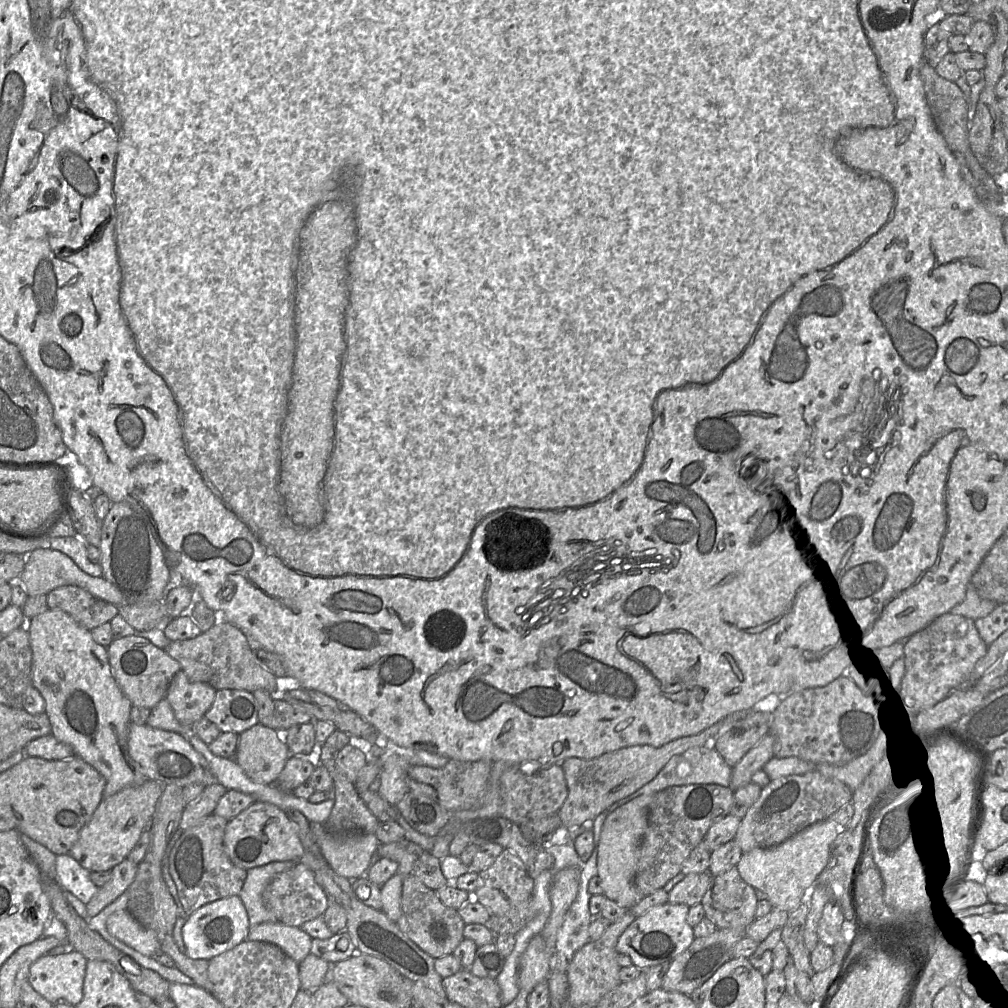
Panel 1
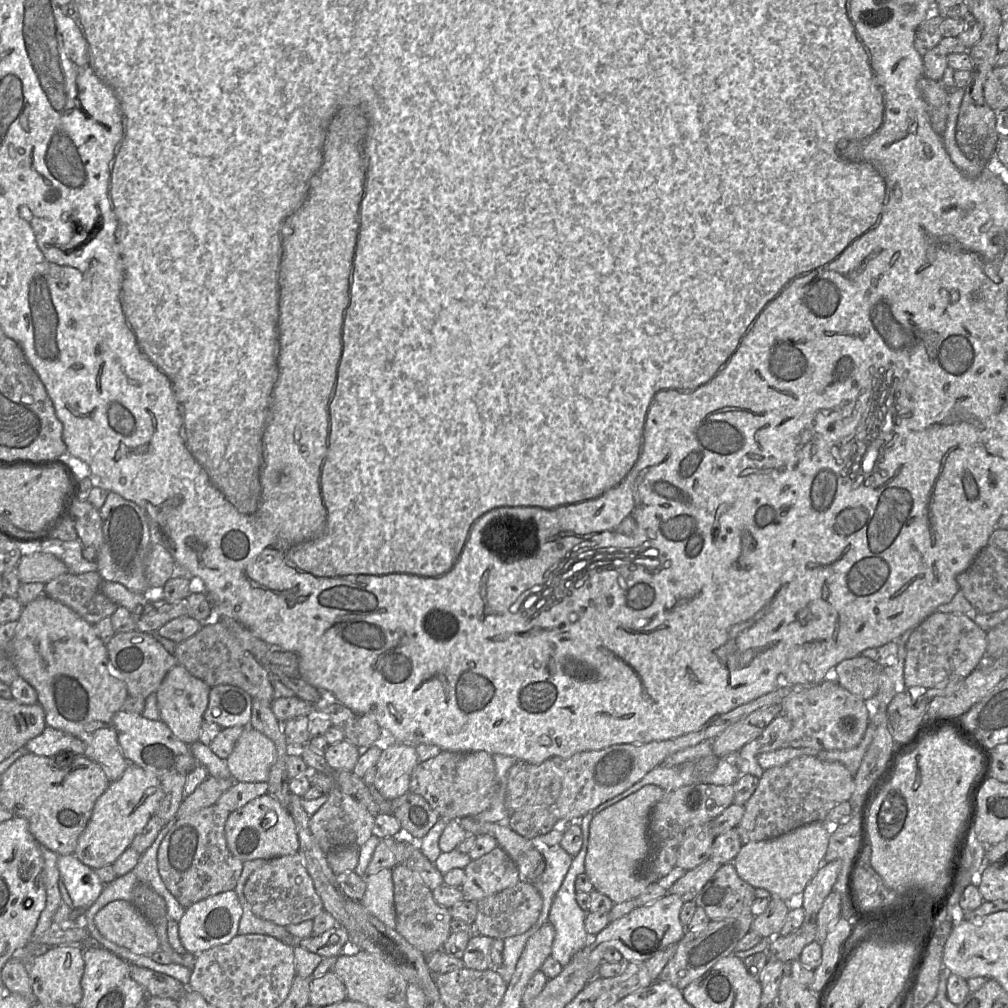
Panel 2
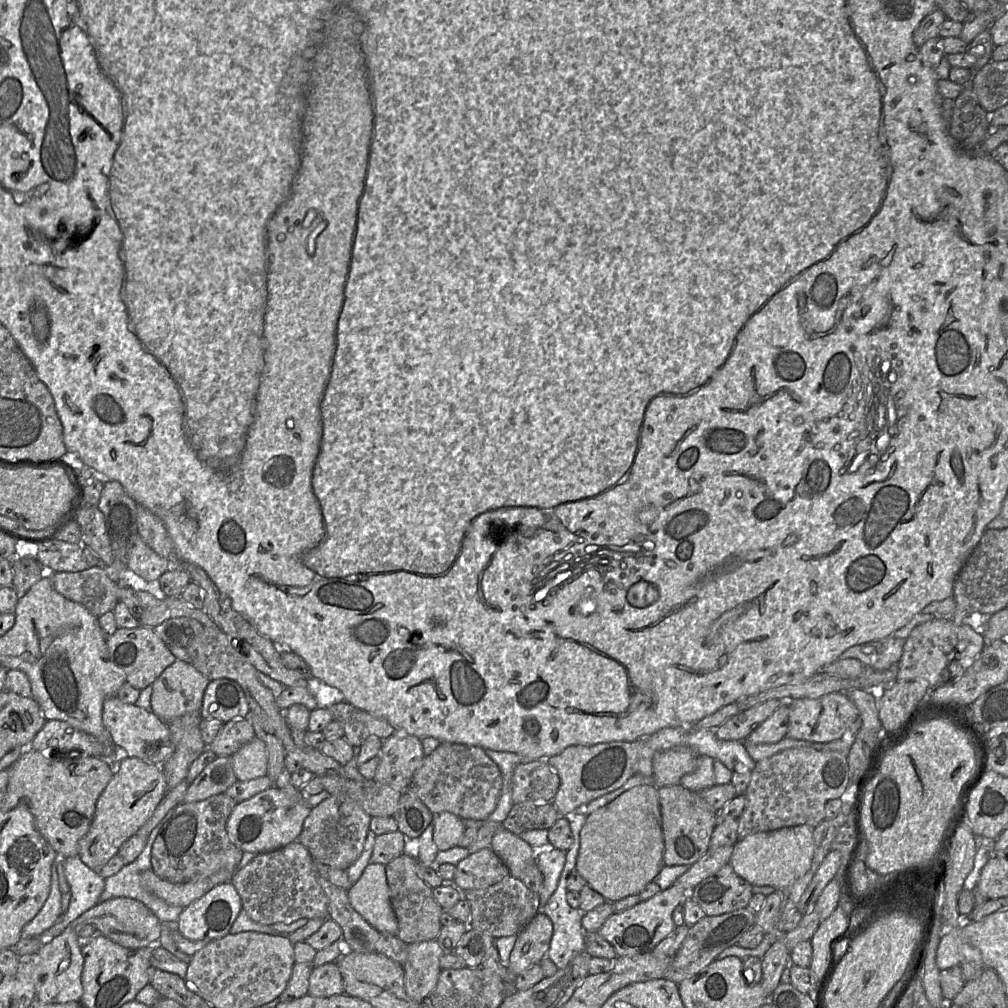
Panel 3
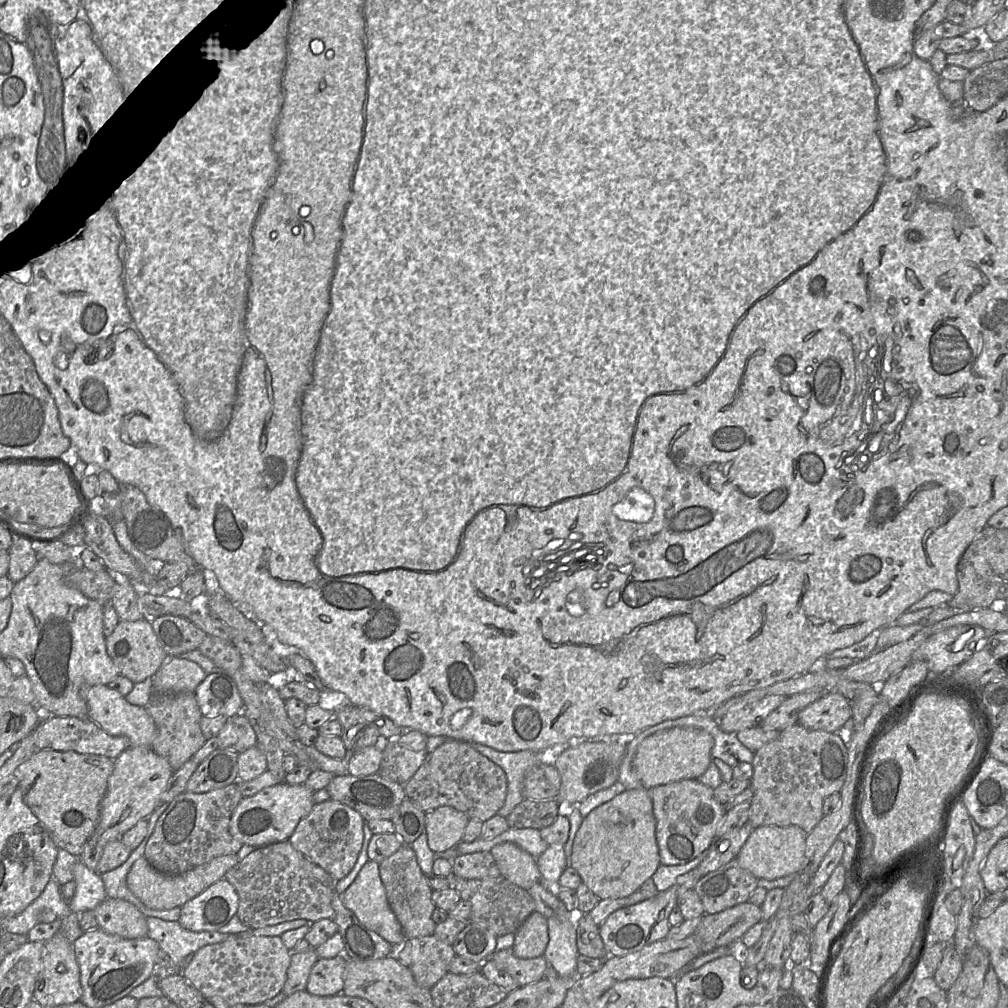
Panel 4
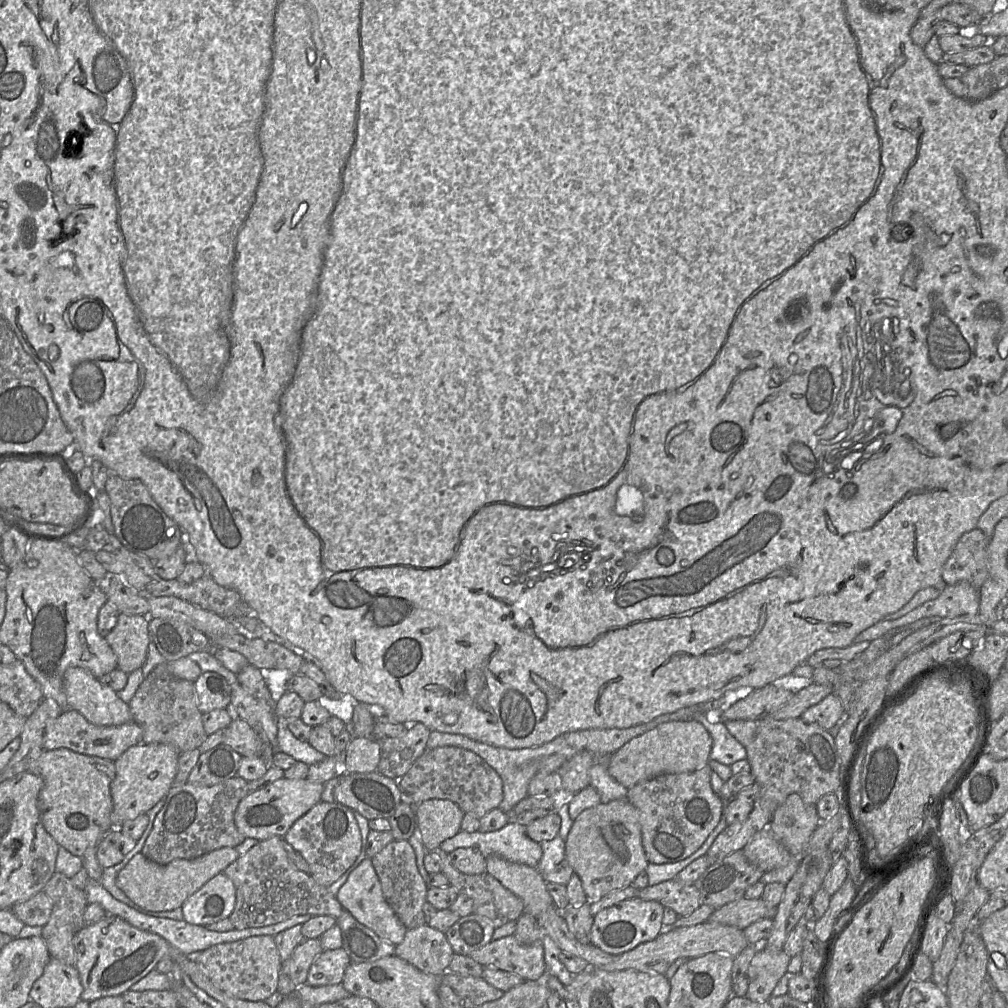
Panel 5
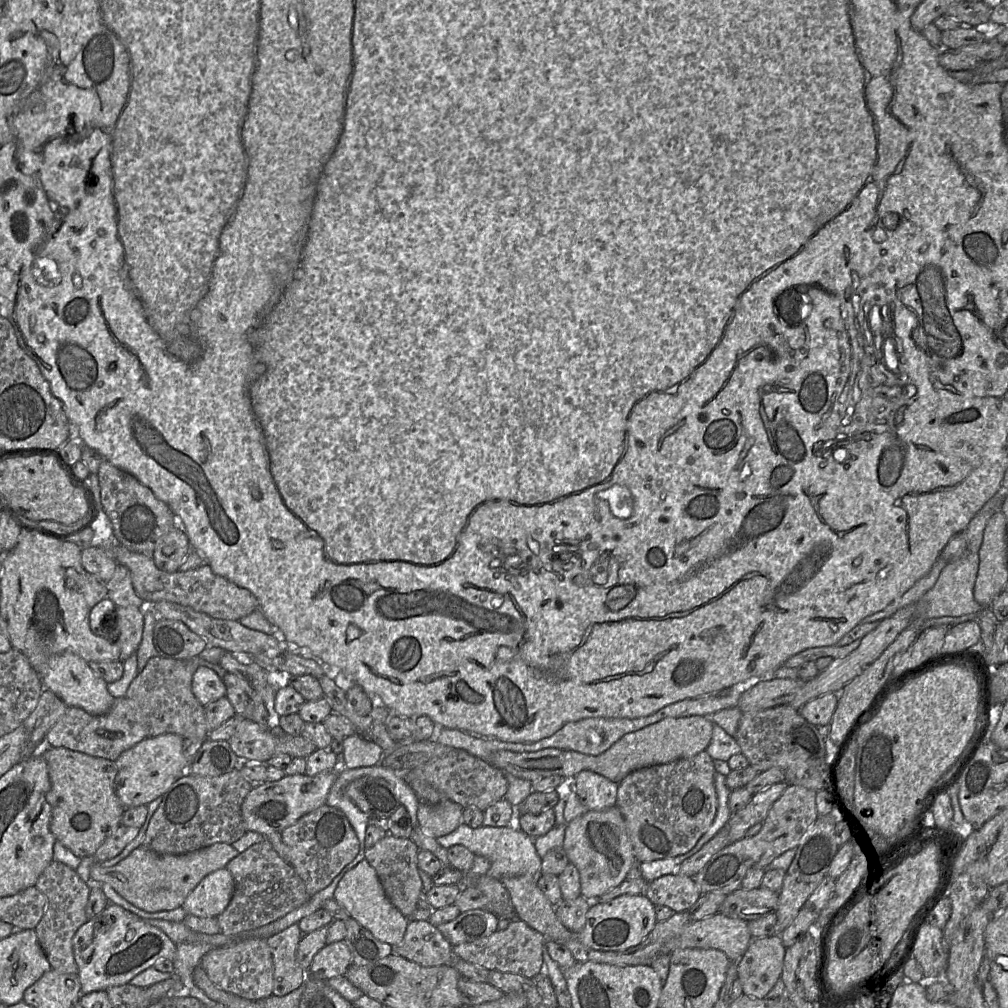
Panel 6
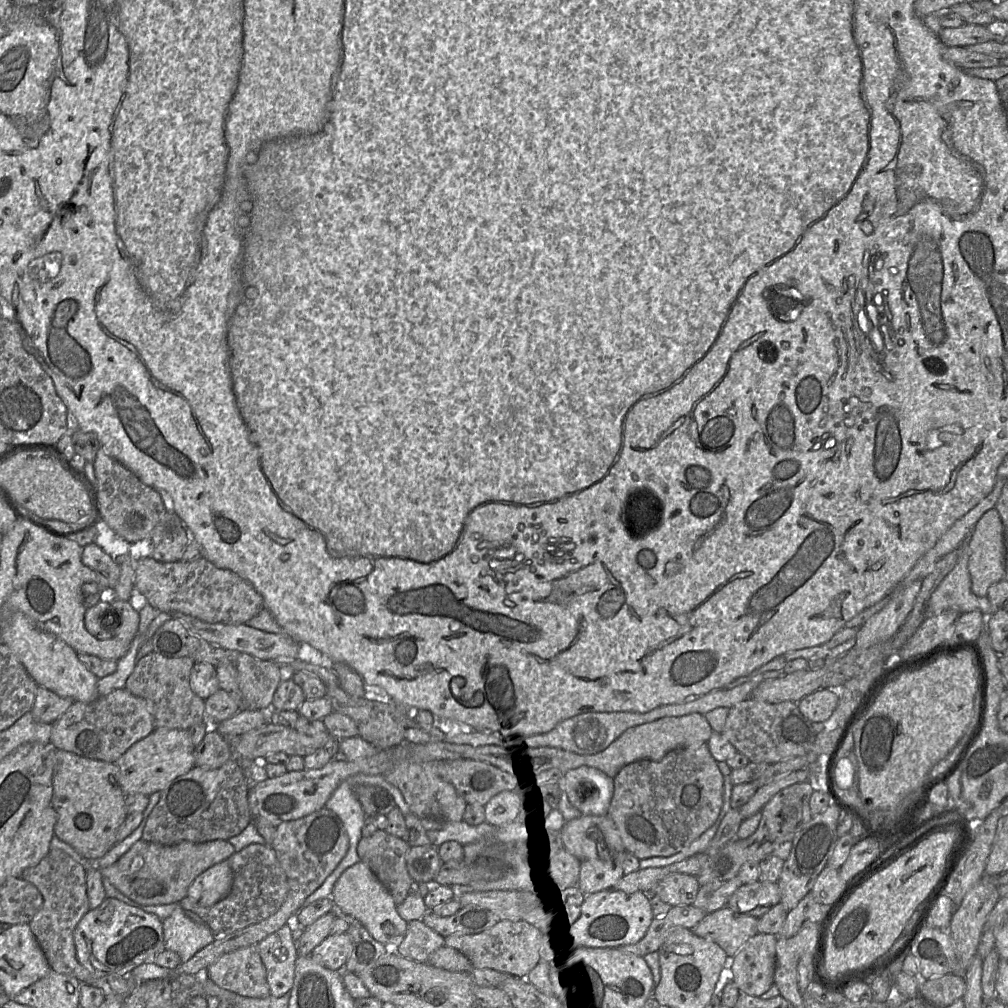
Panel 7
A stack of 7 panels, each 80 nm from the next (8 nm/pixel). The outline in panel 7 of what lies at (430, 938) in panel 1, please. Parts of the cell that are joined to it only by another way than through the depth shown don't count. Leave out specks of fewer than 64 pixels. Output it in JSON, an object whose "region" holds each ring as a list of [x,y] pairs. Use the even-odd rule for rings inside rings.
{"region":[[[377,829],[371,836],[362,837],[357,846],[360,861],[365,863],[377,876],[391,894],[396,905],[401,904],[416,885],[406,867],[406,854],[410,847],[406,840],[381,829]]]}

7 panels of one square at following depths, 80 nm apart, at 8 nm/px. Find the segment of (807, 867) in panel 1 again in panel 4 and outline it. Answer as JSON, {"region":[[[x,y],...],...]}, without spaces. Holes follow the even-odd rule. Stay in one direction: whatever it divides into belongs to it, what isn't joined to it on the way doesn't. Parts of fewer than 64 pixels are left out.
{"region":[[[763,826],[754,829],[736,859],[757,879],[775,880],[803,870],[807,833],[799,826]]]}

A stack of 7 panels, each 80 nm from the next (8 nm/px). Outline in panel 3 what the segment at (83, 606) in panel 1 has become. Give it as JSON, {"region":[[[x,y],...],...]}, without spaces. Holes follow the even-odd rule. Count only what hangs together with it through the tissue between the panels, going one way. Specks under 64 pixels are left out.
{"region":[[[103,566],[80,572],[47,571],[54,589],[63,597],[83,605],[99,618],[113,611],[118,603],[118,581],[113,580]]]}

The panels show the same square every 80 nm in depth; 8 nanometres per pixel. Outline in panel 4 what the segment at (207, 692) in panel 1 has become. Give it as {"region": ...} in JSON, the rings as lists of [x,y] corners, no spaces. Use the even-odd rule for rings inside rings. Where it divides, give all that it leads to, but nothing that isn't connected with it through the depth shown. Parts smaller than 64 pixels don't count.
{"region":[[[168,656],[152,677],[154,693],[195,693],[207,675],[193,661]]]}

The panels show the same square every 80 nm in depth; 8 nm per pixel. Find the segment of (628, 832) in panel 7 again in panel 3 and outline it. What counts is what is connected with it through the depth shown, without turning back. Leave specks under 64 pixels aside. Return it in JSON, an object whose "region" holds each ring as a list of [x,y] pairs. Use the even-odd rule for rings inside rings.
{"region":[[[680,783],[658,789],[664,839],[664,864],[693,865],[710,847],[712,833],[717,825],[717,811],[698,792]]]}

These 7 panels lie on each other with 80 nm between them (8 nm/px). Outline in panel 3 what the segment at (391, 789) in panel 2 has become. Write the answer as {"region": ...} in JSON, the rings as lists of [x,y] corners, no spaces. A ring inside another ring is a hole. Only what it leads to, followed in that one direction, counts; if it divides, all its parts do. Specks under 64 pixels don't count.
{"region":[[[396,732],[383,740],[374,780],[404,793],[424,758],[422,739]]]}

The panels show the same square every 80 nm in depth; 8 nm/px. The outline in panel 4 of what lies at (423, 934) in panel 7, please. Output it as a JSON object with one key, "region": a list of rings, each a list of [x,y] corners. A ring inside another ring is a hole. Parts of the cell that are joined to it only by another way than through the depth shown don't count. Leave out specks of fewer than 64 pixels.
{"region":[[[435,935],[405,939],[401,947],[394,948],[395,957],[412,973],[416,983],[431,989],[444,975],[449,972],[451,960],[456,955],[451,945],[441,941]]]}

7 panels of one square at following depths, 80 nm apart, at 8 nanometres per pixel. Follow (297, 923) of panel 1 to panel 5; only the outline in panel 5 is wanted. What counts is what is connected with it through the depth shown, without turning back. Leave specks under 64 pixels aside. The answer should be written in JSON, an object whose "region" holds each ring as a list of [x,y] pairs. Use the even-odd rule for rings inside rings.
{"region":[[[282,837],[259,841],[228,865],[224,873],[236,890],[235,907],[228,918],[236,930],[270,926],[306,914],[337,919],[343,912],[337,898],[326,887],[316,883],[309,874],[298,870],[290,861],[282,845]]]}

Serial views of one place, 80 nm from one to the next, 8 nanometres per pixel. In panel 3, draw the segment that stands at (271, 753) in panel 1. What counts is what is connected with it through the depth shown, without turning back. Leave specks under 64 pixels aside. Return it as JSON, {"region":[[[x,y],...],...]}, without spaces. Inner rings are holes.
{"region":[[[255,737],[231,755],[234,773],[239,781],[248,781],[267,775],[266,744]]]}

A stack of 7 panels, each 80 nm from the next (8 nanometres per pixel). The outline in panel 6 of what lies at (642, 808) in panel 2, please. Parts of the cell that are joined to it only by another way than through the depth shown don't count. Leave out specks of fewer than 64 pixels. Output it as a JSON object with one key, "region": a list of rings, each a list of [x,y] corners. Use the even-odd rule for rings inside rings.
{"region":[[[616,806],[602,811],[587,811],[567,823],[563,848],[579,871],[581,896],[594,901],[620,885],[636,861],[625,820]]]}

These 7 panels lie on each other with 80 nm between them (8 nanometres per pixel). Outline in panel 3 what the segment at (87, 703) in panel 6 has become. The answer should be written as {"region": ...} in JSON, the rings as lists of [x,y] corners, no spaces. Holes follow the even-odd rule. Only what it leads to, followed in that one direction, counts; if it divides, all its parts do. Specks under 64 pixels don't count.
{"region":[[[118,696],[107,698],[103,703],[102,720],[112,737],[113,745],[123,751],[124,756],[136,757],[142,761],[162,767],[174,752],[167,723],[160,720],[152,710],[126,704]]]}

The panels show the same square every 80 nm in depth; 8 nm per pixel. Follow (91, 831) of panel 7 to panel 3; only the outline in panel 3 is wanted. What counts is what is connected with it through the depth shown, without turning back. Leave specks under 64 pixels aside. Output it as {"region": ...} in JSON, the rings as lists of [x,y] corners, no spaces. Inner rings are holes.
{"region":[[[26,748],[8,768],[7,794],[11,809],[16,805],[28,808],[36,829],[59,857],[78,856],[79,841],[88,832],[96,802],[113,773],[104,757],[68,755],[65,751],[57,751],[59,749],[38,751]]]}

